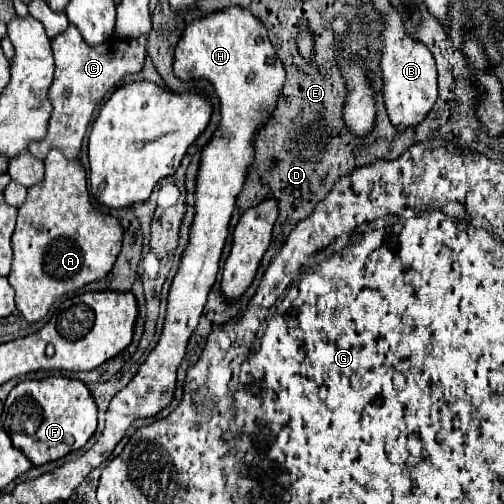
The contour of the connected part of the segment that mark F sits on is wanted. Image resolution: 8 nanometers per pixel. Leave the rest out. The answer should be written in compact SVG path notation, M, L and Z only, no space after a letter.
M66 376L24 380L8 394L2 420L14 446L22 450L34 466L40 466L80 450L92 438L96 432L96 402L88 386L80 380Z

